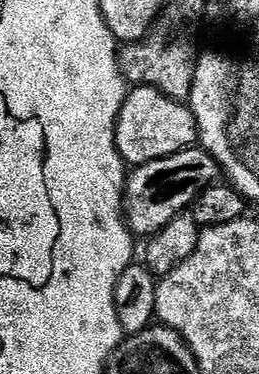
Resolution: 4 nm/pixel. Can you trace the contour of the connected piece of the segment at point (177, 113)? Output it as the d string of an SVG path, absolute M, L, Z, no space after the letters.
M148 84L132 87L128 91L115 127L117 150L124 164L138 166L157 158L169 158L169 154L196 147L198 139L195 116L184 101L169 98Z

